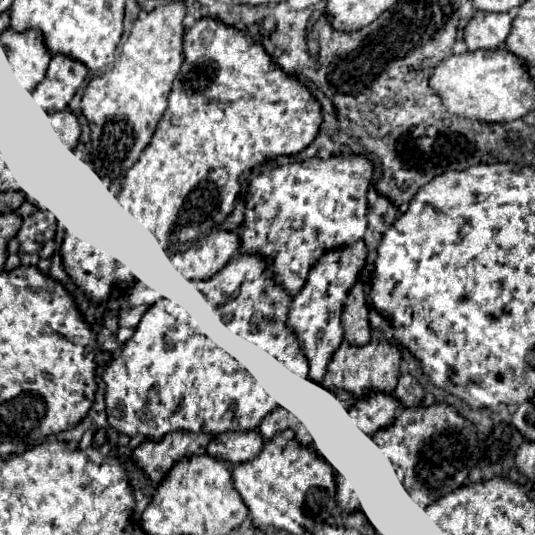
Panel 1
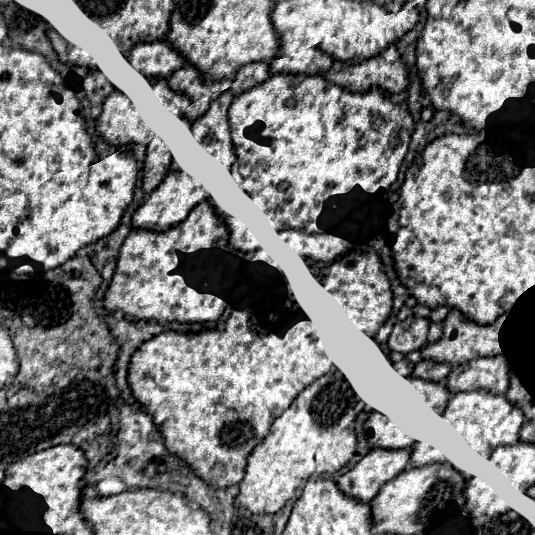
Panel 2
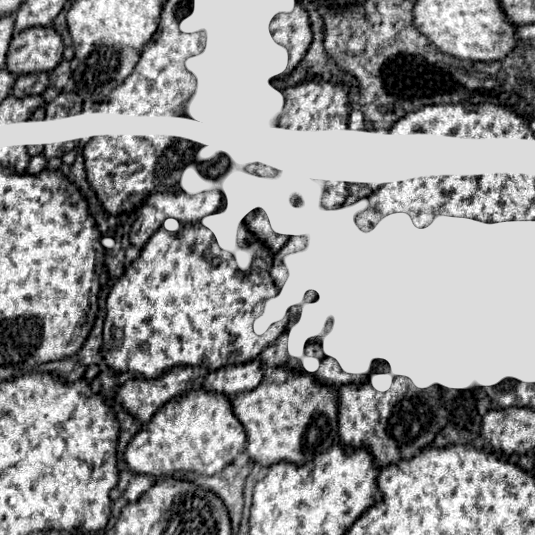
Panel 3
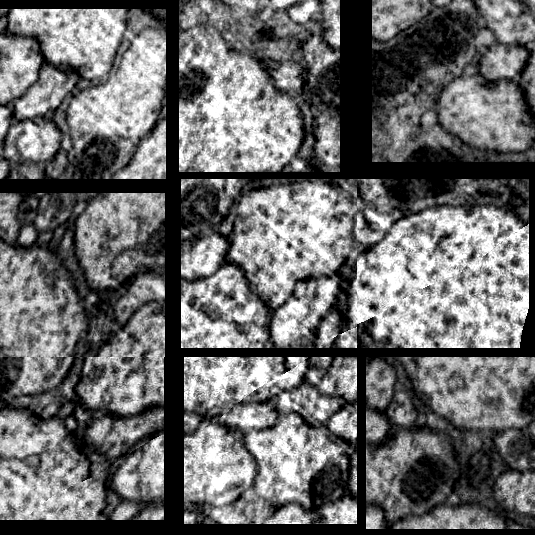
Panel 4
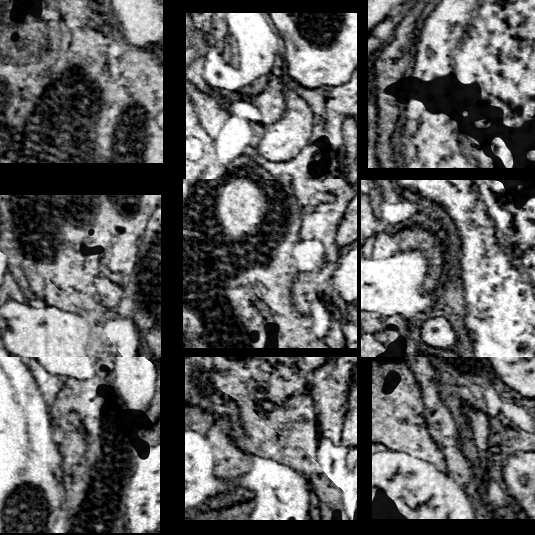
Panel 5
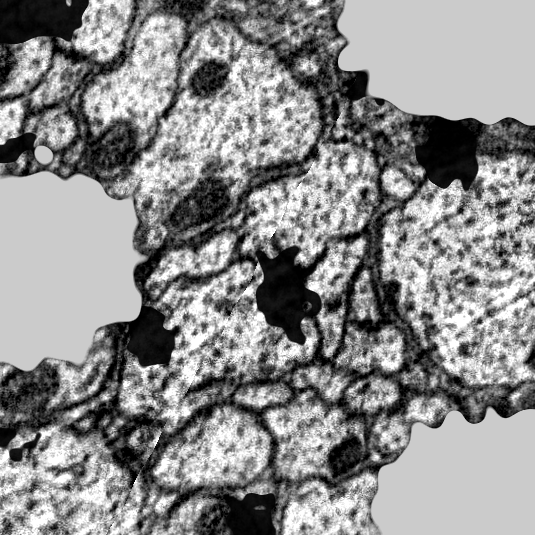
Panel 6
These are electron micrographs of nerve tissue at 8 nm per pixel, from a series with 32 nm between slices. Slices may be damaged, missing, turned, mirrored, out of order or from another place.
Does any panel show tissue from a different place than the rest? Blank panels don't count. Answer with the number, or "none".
5

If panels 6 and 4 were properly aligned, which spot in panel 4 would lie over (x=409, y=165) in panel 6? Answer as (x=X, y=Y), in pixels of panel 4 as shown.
(x=374, y=214)

